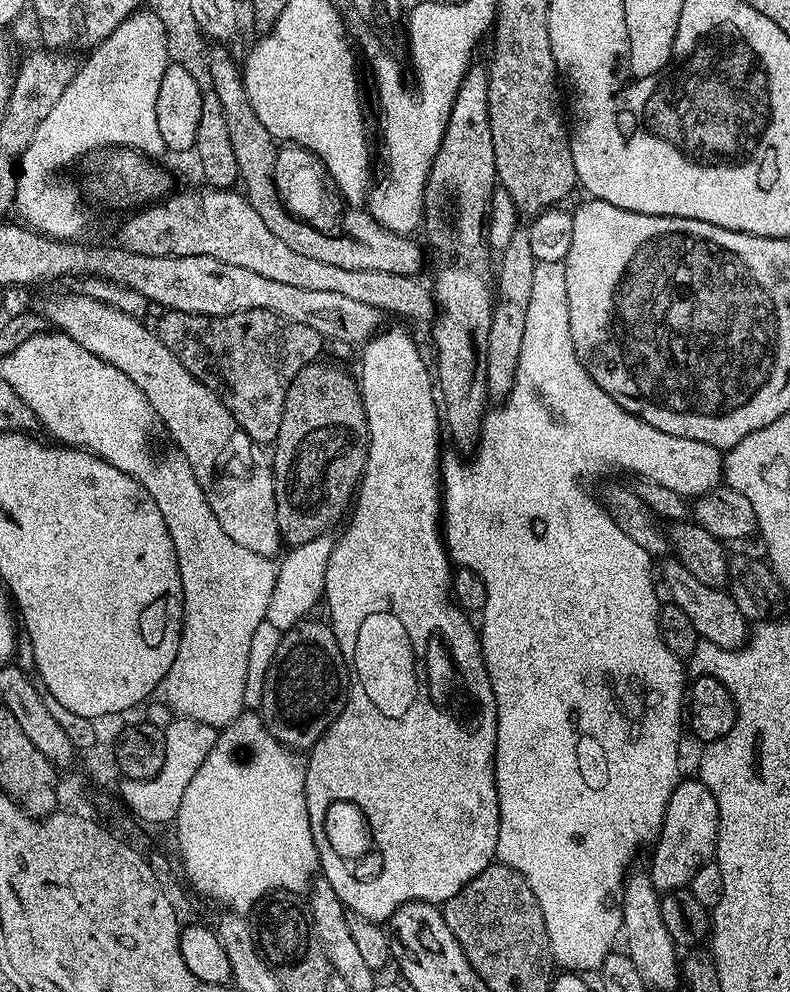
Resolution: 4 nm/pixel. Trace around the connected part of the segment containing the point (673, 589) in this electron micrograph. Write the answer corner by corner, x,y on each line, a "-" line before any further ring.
668,558
664,564
664,584
668,587
671,603
678,605
690,618
694,630
698,630
701,640
709,640
714,646
723,648
743,648
750,635
750,622
738,610
738,606
732,601
727,591
702,586
686,566
682,566
675,558

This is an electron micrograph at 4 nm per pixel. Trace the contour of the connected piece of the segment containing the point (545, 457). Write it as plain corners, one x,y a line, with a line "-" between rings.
542,262
541,264
537,264
534,270
534,290
530,290
530,310
526,310
526,334
522,334
522,350
518,358
518,370
516,371
516,381
512,387
512,393
509,394
507,400
503,401
499,406
493,407
491,411
485,415
484,425
480,427
480,439
474,449
474,455
476,455
476,457
474,457
469,464
463,464
460,460
445,459
443,461
442,535
448,550
448,559
452,561
453,565
459,566
460,568
468,568
474,574
478,574
482,578
484,589
486,590
484,606
478,616
478,631
480,634
480,649
482,650
482,658
484,659
484,669
488,671
488,684
492,687
492,699
496,706
496,789
498,790
498,810
500,811
496,854
499,863
518,870
518,874
522,874
522,878
526,878
526,886
530,886
530,890
534,890
534,898
538,898
538,906
542,906
542,918
546,918
546,930
550,934
553,961
555,961
561,969
569,972
575,972
577,974
595,973
600,969
602,962
608,957
609,952
613,951
615,944
612,943
614,943
615,940
617,943
618,937
622,932
624,919
622,918
620,905
624,903
624,881
626,879
626,873
629,871
628,863
635,858
636,851
639,850
640,844
646,843
647,840
648,843
655,841
656,837
660,835
660,827
666,814
666,806
670,802
670,798
674,794
677,784
679,784
682,779
682,773
680,773
680,724
682,728
682,721
686,716
686,680
684,684
686,664
685,661
680,660
674,654
670,654
666,642
662,642
662,634
658,626
661,601
659,599
656,600
656,584
652,581
652,564
654,564
654,557
648,554
646,550
642,550
637,543
632,542
629,535
624,534
622,530
618,528
614,522
614,518
611,517
611,514
604,507
603,503
598,502
597,497
595,500
594,497
587,496
587,494
584,493
584,475
586,475
587,472
604,472
607,468
621,468
624,472
633,472
633,477
658,482
685,498
699,498
721,487
724,479
724,452
721,451
721,449
710,446
706,442
698,442
694,438
682,438
674,434
666,434
662,430
650,426
642,418
638,418
634,414
627,412
622,406
618,406
618,402
614,402
614,398
610,398
610,394
606,394
606,390
602,390
602,386
598,386
598,382
594,382
594,378
590,378
590,374
578,363
576,351
574,350
574,342
570,338
570,302
566,298
566,270
564,269
564,262

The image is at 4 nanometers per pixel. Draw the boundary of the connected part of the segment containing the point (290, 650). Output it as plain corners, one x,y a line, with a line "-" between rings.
323,619
299,620
281,635
278,654
266,674
258,715
279,744
293,750
311,750
324,731
342,714
348,700
348,664

